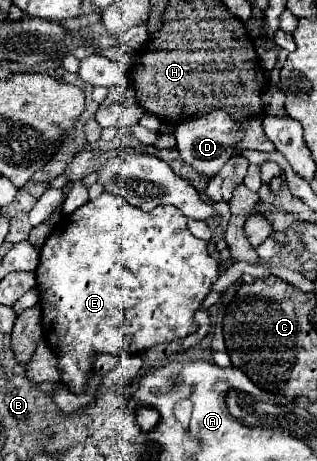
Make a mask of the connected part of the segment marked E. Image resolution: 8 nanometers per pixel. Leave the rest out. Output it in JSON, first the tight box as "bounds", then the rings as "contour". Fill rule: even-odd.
{"bounds":[36,193,218,393],"contour":[[[102,193],[98,199],[84,203],[80,209],[76,209],[72,215],[62,215],[62,219],[54,225],[50,237],[40,249],[40,265],[36,269],[36,281],[40,291],[40,309],[42,309],[42,331],[44,339],[52,347],[52,351],[58,357],[58,367],[62,371],[64,383],[70,387],[70,391],[80,393],[86,385],[86,377],[92,373],[90,359],[98,353],[110,353],[110,355],[128,355],[128,353],[140,353],[146,351],[158,343],[172,341],[176,337],[186,337],[196,331],[194,325],[194,313],[198,311],[204,297],[210,293],[210,285],[218,279],[218,261],[208,255],[208,243],[204,239],[194,237],[186,229],[186,217],[174,207],[174,205],[158,205],[150,213],[126,203],[120,195]]]}

